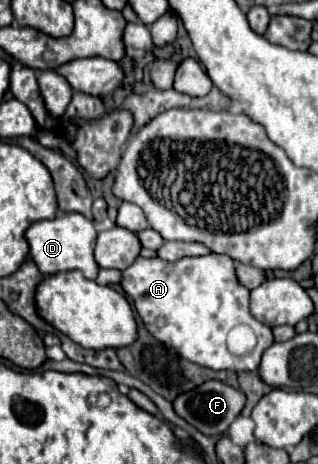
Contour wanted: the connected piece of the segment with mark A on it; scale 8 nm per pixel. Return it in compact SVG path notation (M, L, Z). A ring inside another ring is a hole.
M207 253L201 257L181 257L177 261L137 257L133 265L121 271L121 287L133 301L133 307L143 325L147 325L147 331L155 339L177 349L183 359L195 361L197 365L215 371L255 371L259 367L261 353L273 345L271 329L253 319L249 311L251 291L243 289L243 285L235 281L235 261L227 255ZM237 325L249 325L257 337L257 345L245 355L235 355L227 347L227 335Z

